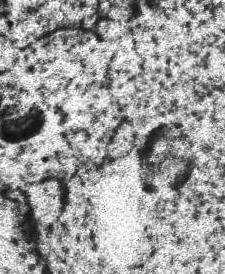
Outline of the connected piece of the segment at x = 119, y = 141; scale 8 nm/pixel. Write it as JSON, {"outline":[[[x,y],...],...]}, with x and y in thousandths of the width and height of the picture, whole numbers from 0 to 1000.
{"outline":[[[547,442],[538,464],[520,471],[520,485],[511,485],[502,522],[484,529],[476,566],[484,566],[484,580],[502,580],[502,573],[529,566],[547,544],[582,544],[582,536],[591,536],[591,485],[582,485],[582,471],[573,471],[573,449]]]}

